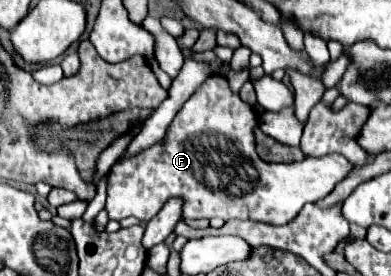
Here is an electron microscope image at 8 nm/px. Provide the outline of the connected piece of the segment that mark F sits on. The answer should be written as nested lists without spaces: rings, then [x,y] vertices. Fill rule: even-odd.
[[[211,74],[183,104],[163,142],[117,164],[107,184],[107,212],[111,220],[135,216],[151,220],[163,204],[179,196],[185,200],[183,218],[223,218],[287,224],[307,202],[325,198],[351,164],[339,154],[319,160],[305,158],[291,164],[269,164],[255,152],[255,110],[231,92],[225,76]]]

